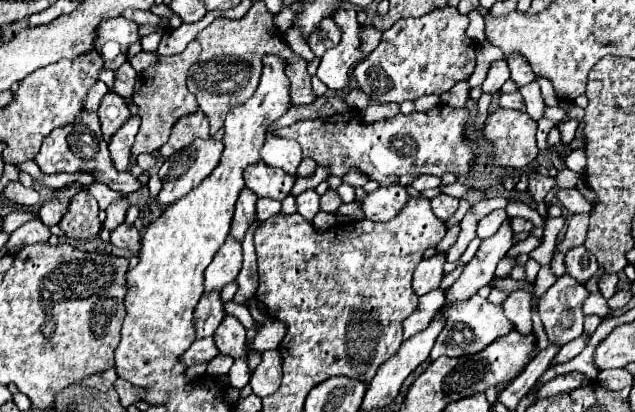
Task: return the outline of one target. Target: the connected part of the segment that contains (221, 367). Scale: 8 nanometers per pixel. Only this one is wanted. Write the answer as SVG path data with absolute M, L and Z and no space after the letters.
M219 353L207 364L206 372L213 377L216 375L228 374L232 365L233 359L231 356Z

